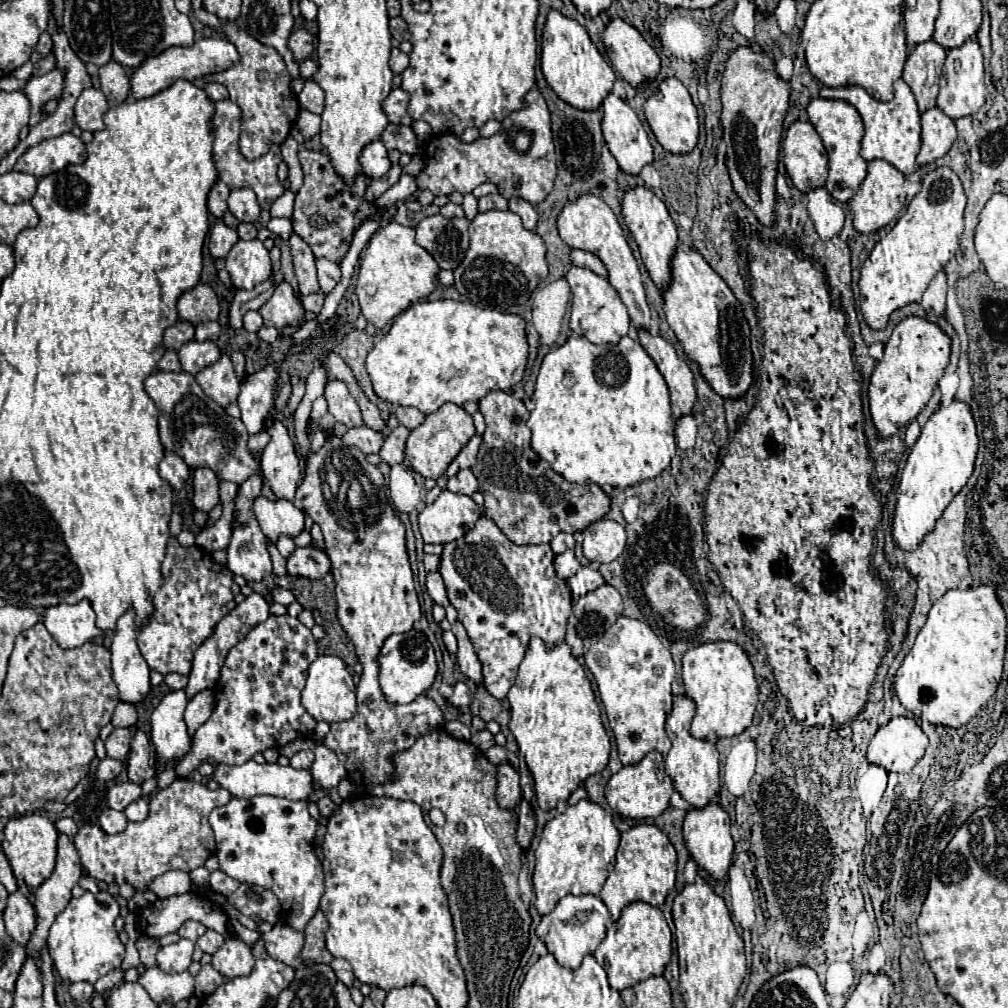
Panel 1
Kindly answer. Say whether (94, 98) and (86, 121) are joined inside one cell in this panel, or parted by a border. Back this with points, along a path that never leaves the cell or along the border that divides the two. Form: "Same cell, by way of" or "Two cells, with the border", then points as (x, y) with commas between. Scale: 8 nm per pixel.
Same cell, by way of (87, 117)

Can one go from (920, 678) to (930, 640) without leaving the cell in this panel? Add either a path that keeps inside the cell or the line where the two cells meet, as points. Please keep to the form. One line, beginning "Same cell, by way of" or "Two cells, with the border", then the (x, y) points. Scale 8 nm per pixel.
Same cell, by way of (939, 650)

